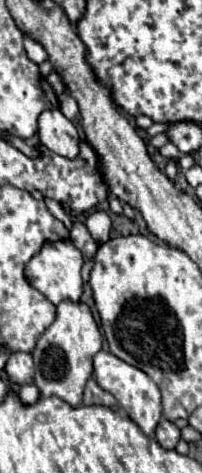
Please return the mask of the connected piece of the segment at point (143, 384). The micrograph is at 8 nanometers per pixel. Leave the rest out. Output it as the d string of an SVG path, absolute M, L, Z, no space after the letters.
M99 352L93 356L93 366L95 366L95 380L97 384L113 394L119 402L119 406L123 408L123 412L141 428L143 434L147 436L153 436L157 424L159 424L159 418L161 418L161 392L157 388L157 384L139 368L135 366L129 366L127 362L119 360L117 356L113 356L111 352Z

